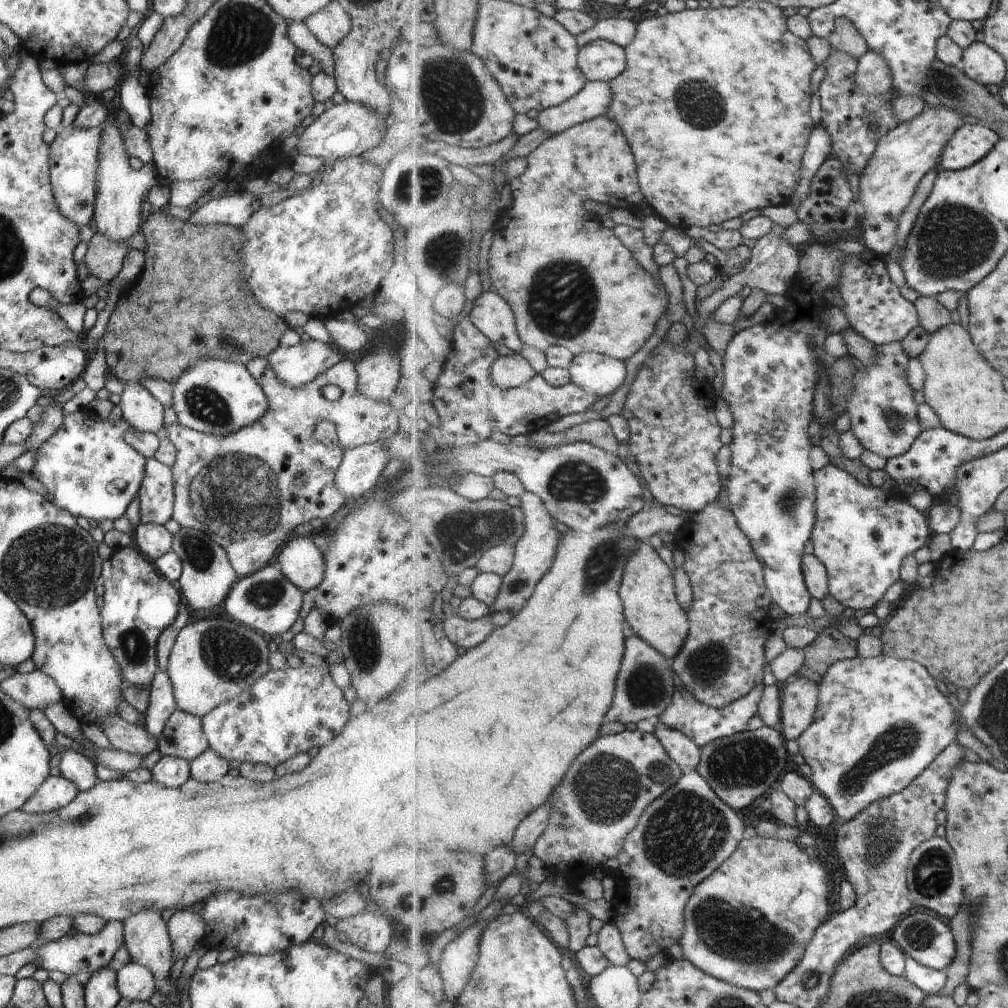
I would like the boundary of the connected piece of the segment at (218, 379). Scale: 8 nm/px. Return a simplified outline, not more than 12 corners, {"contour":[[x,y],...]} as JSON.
{"contour":[[201,358],[173,384],[178,424],[227,436],[269,408],[241,364]]}

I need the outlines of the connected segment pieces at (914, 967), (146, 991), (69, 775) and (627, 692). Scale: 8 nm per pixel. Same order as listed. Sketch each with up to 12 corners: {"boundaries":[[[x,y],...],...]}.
{"boundaries":[[[906,955],[906,977],[928,995],[946,989],[948,972]],[[130,962],[116,970],[120,998],[147,1001],[153,974]],[[59,750],[57,772],[79,792],[97,783],[94,764]],[[626,640],[609,720],[657,721],[678,683],[672,662]]]}

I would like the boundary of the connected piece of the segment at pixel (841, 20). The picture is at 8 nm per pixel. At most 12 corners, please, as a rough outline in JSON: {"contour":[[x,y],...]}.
{"contour":[[837,17],[828,39],[831,50],[857,60],[870,49],[857,26]]}

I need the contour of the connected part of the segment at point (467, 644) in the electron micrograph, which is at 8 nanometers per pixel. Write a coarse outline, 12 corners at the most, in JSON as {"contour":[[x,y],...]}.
{"contour":[[444,616],[445,636],[465,651],[484,644],[496,630],[489,616],[467,622]]}

